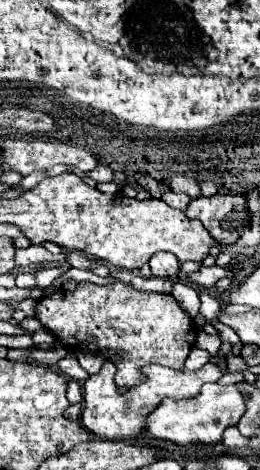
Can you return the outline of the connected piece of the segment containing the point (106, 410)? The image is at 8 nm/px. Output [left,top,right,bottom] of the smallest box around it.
[82,359,222,439]

